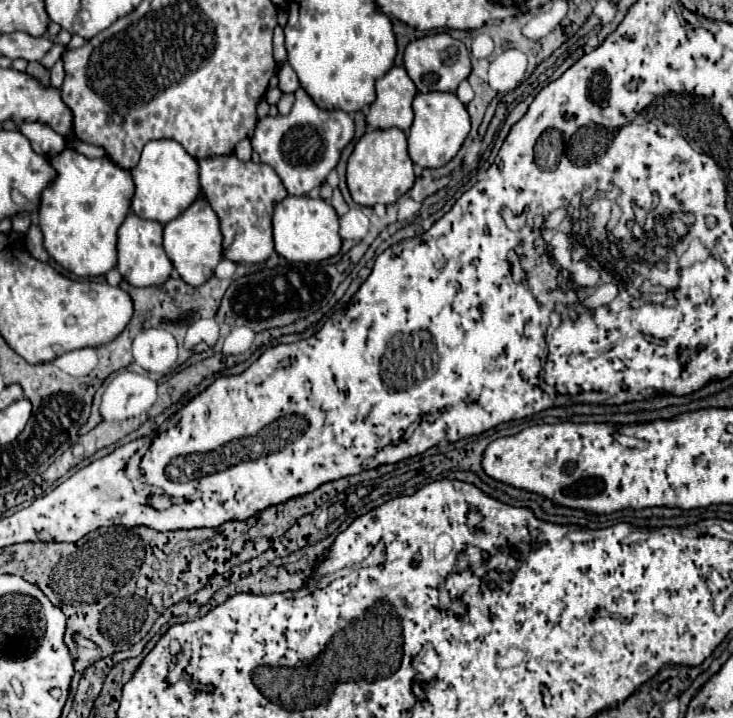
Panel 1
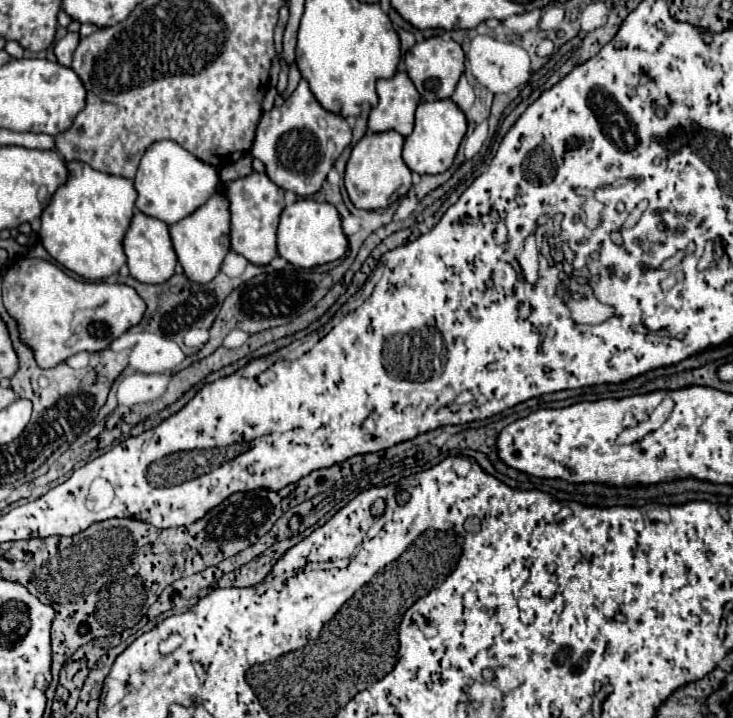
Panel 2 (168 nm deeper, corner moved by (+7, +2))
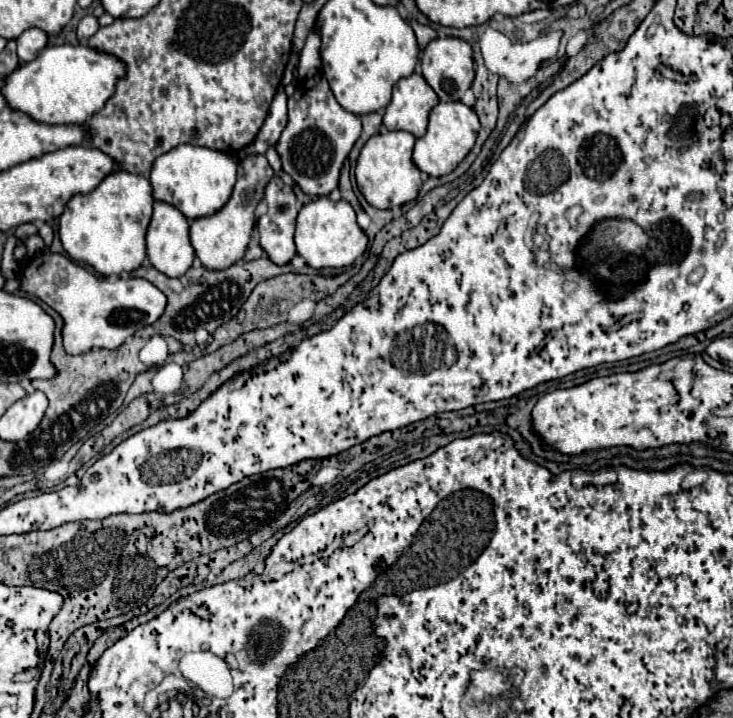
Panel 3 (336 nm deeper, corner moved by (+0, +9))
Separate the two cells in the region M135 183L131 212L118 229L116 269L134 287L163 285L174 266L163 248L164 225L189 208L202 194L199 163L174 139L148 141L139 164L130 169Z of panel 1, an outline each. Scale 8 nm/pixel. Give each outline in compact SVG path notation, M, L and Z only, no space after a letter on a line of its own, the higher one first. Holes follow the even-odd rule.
M174 139L148 141L141 153L139 164L130 169L130 172L135 183L130 210L141 219L165 225L181 215L202 194L198 160L191 157L183 145Z
M129 212L118 229L116 269L123 280L134 287L163 285L169 279L174 266L163 248L164 225L157 221L141 219L135 212Z

